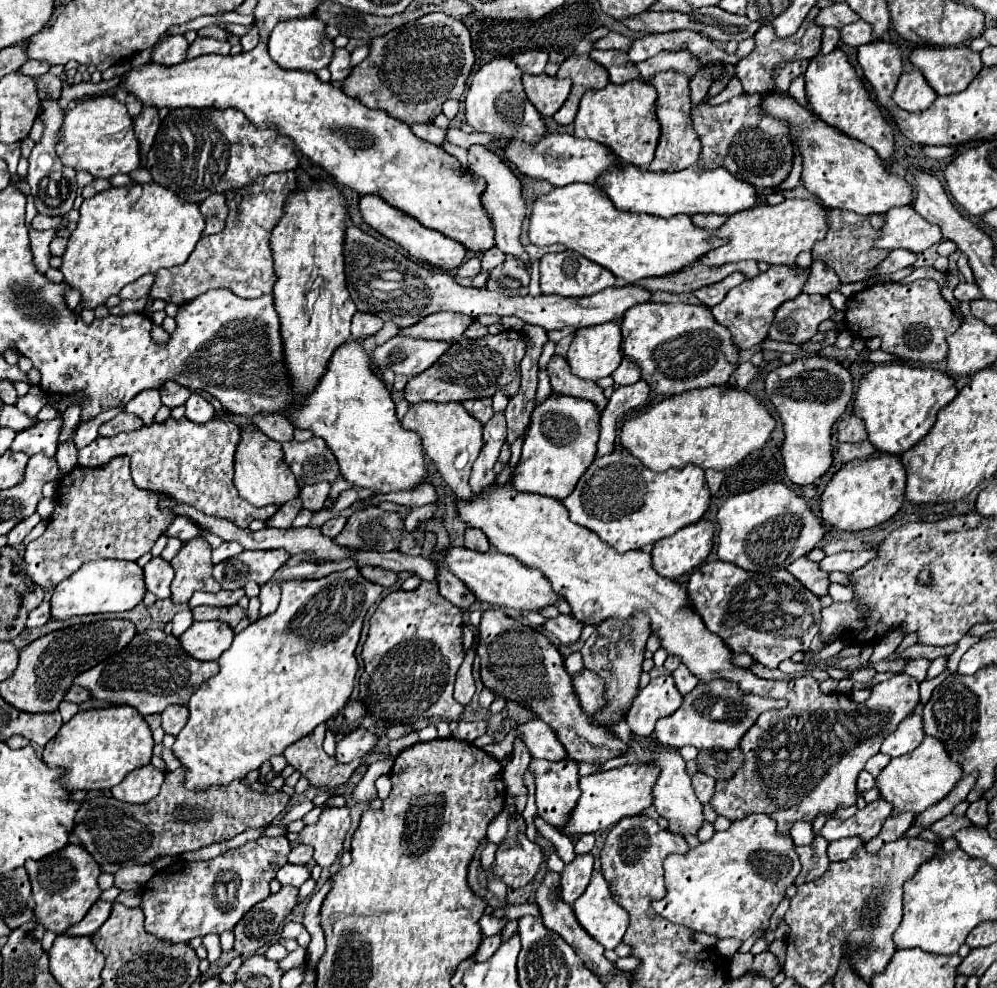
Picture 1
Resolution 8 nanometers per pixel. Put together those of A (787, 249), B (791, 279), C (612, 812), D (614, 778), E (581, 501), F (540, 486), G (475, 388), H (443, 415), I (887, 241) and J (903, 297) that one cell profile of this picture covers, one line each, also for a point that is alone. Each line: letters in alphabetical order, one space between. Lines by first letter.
A
B
C D
E
F
G
H
I
J

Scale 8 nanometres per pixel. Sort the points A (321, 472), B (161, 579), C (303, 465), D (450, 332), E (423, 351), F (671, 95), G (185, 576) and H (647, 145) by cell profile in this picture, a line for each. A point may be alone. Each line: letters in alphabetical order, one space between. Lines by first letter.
A C
B
D
E
F
G
H

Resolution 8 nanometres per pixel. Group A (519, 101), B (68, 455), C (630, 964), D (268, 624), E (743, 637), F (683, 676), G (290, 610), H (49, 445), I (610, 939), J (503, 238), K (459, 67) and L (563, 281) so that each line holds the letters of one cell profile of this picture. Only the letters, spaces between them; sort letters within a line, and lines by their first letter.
A
B
C
D G
E
F
H
I
J
K
L

